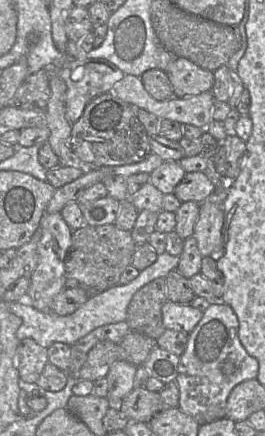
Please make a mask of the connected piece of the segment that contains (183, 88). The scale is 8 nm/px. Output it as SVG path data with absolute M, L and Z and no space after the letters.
M174 58L166 73L178 98L211 92L214 84L213 72L185 58Z

